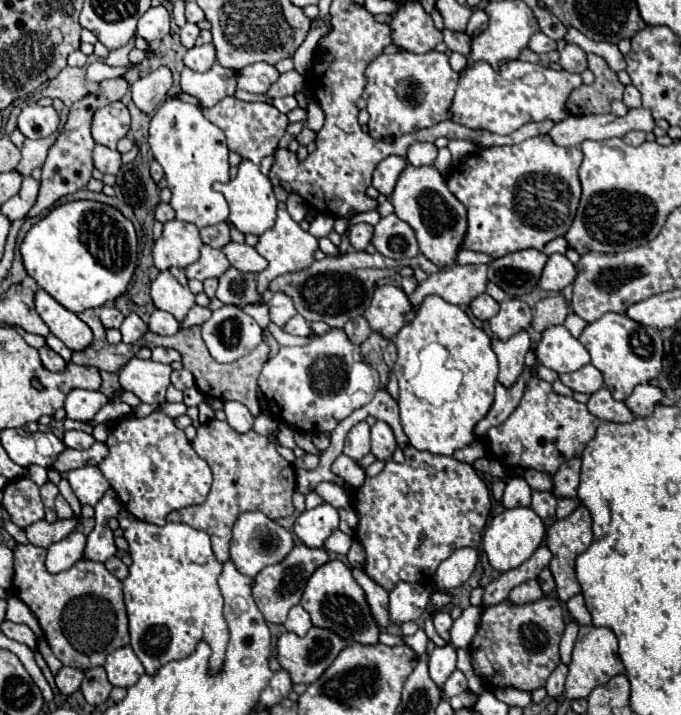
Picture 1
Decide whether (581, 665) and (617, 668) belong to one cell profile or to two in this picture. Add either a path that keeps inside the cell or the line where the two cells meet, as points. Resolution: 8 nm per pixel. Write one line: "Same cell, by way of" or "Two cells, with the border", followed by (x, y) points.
Same cell, by way of (599, 664)

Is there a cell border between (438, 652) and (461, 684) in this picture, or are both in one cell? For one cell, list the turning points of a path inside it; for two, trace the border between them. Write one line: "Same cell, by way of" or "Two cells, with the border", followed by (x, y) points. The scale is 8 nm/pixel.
Two cells, with the border (442, 688), (442, 686), (447, 682), (447, 679), (449, 679), (449, 677), (453, 674), (453, 671), (456, 671), (456, 669)

